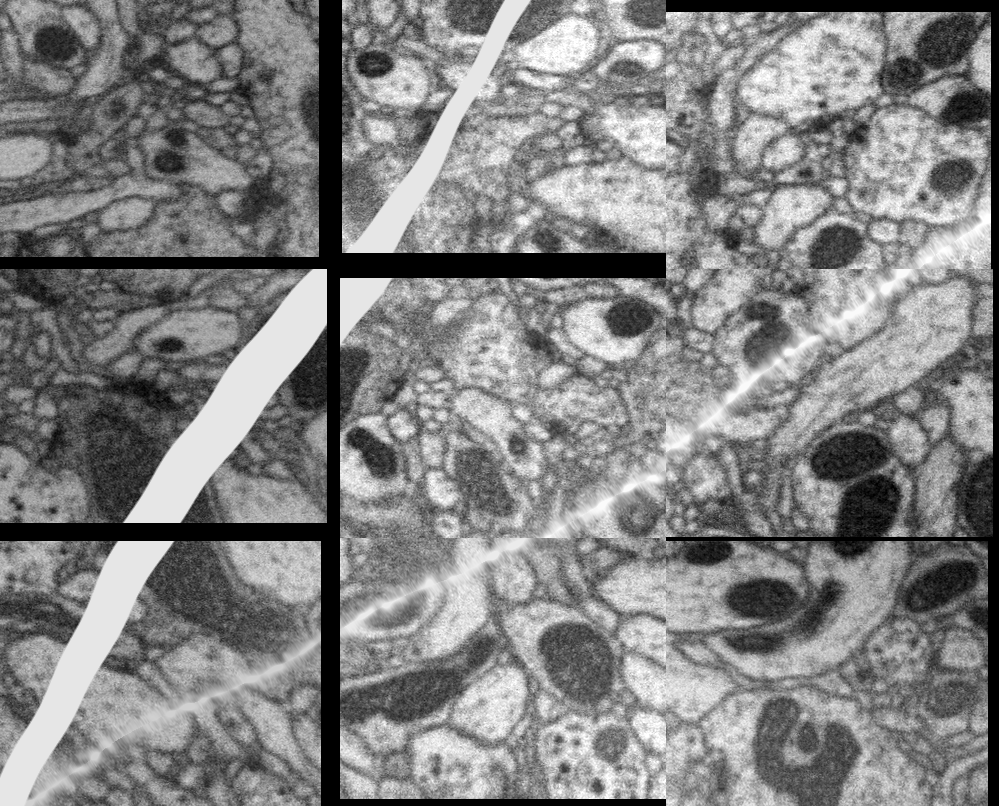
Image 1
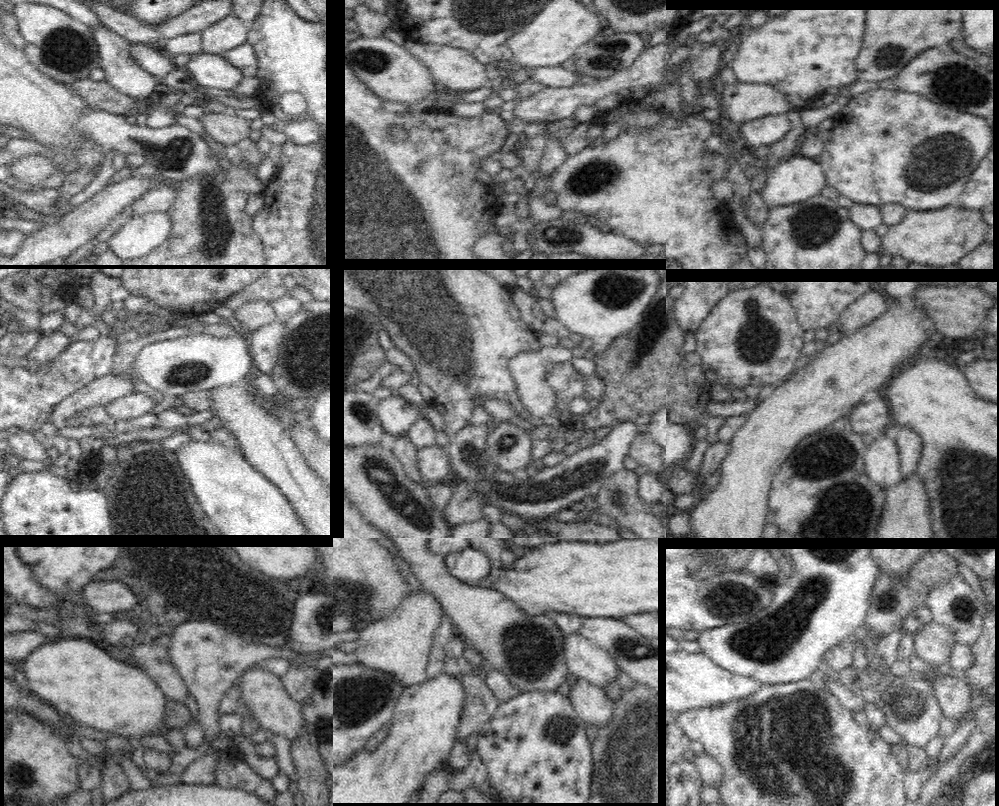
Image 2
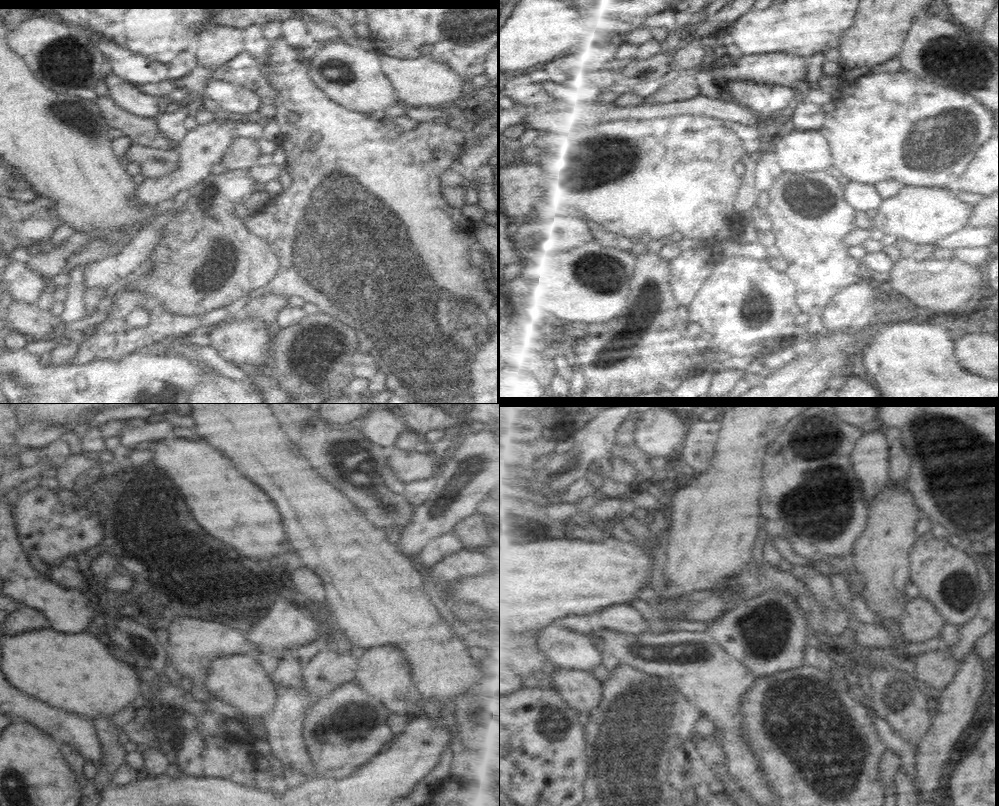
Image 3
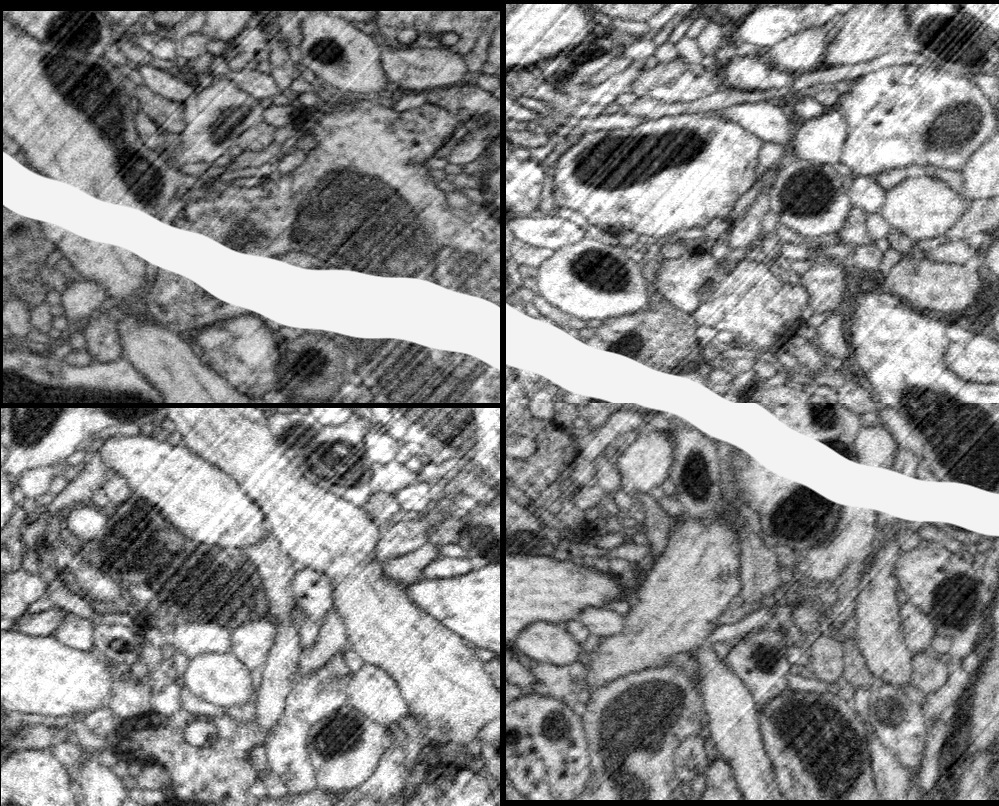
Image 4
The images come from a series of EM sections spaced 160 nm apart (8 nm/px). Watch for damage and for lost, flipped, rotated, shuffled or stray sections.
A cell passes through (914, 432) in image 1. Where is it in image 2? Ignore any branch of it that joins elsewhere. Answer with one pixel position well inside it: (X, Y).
(883, 464)

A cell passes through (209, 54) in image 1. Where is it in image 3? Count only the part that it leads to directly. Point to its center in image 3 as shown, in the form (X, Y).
(230, 97)

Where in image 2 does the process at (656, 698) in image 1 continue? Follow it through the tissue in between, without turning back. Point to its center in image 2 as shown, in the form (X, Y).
(586, 662)

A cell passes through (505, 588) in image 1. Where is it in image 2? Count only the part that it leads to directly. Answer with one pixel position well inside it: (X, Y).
(472, 568)

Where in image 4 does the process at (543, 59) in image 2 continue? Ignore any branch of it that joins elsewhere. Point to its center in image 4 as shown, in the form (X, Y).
(547, 23)

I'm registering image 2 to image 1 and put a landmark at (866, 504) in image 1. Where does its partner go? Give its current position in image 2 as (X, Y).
(851, 511)

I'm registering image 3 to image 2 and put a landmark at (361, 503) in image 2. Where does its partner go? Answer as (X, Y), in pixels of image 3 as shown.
(349, 508)

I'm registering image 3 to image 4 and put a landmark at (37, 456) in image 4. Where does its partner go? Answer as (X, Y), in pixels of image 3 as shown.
(40, 441)

